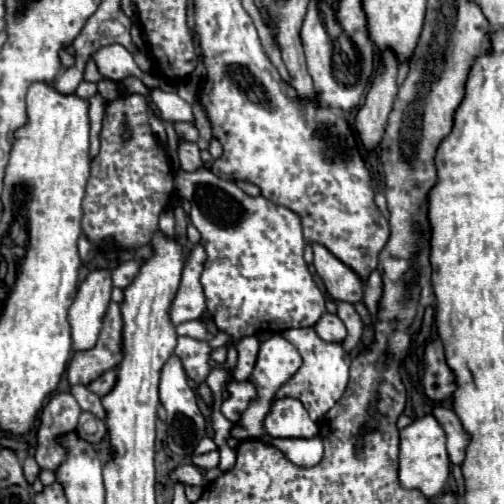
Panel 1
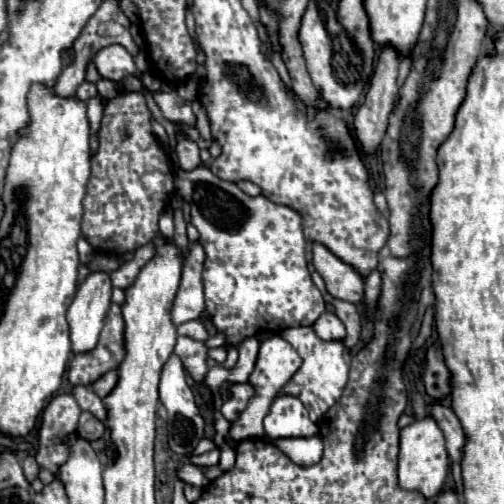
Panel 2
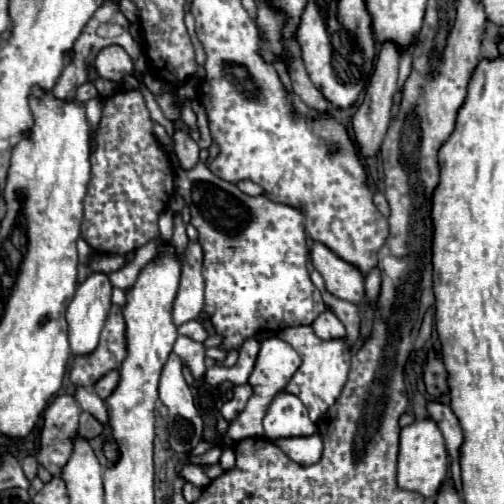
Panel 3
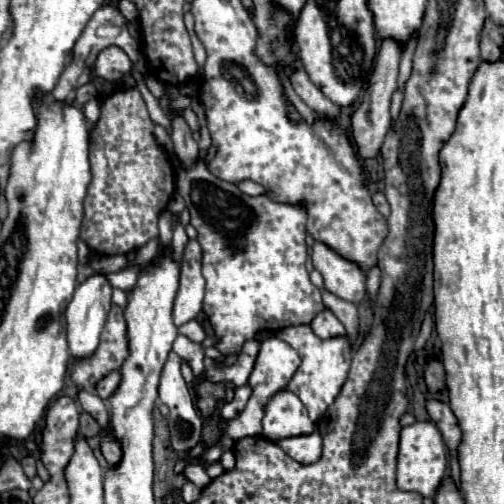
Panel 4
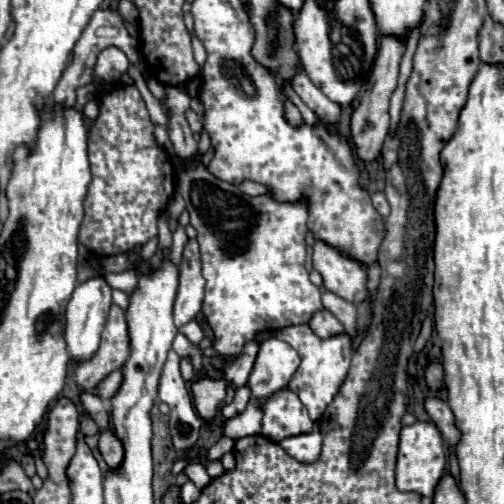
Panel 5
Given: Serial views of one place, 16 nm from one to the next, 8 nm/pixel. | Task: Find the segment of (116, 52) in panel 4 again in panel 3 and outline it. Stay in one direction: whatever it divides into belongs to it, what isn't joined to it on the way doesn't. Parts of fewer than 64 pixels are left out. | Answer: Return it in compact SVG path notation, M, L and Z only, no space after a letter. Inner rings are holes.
M108 46L102 48L94 60L96 72L98 76L112 80L112 82L120 82L124 76L128 74L136 74L136 66L134 60L128 56L128 52L120 46Z

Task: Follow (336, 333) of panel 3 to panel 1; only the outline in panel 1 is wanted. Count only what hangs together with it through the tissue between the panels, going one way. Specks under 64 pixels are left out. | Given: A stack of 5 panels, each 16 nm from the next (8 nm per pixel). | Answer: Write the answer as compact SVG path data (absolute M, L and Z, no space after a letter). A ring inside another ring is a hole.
M328 312L318 320L314 330L326 342L344 342L344 338L348 334L348 330L344 328L344 322L336 314L328 314Z

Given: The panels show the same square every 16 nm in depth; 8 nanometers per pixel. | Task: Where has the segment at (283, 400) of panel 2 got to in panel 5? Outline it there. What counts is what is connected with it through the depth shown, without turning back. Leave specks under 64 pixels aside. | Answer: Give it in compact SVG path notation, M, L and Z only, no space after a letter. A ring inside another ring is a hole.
M278 390L272 394L264 406L262 418L262 434L274 442L284 440L288 436L300 436L304 432L312 432L314 422L310 420L300 398L290 390Z

